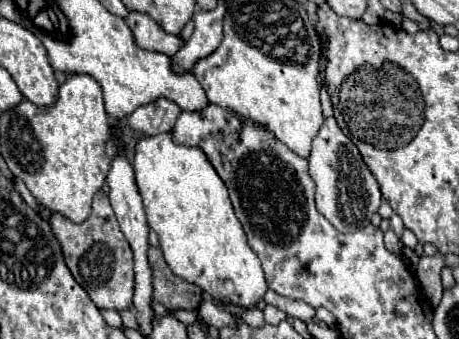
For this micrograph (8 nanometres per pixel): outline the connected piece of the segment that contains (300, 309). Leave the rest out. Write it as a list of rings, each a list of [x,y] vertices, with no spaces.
[[[267,290],[265,302],[267,302],[267,304],[273,304],[273,306],[277,306],[277,308],[281,308],[283,312],[287,312],[287,314],[293,316],[293,318],[301,318],[303,322],[309,322],[309,320],[315,316],[315,308],[309,306],[307,302],[301,302],[301,300],[293,300],[293,298],[275,294],[273,290]]]

